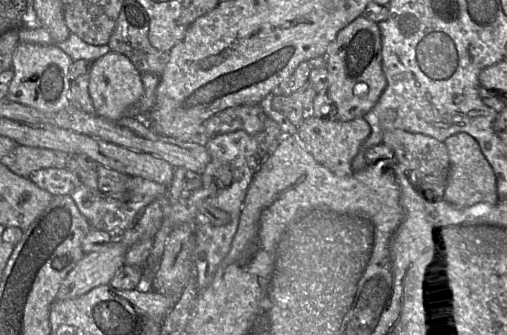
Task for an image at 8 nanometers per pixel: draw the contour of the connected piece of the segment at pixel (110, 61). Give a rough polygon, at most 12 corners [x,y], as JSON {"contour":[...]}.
{"contour":[[109,52],[90,64],[97,115],[120,119],[142,97],[141,74]]}

